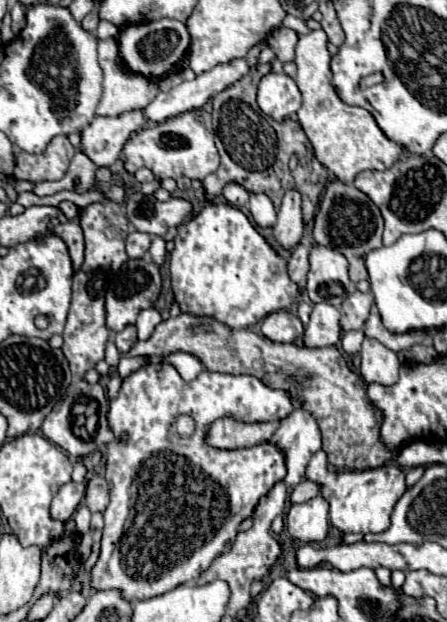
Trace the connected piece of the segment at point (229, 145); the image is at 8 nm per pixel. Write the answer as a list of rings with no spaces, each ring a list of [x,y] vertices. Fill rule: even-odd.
[[[270,64],[254,66],[240,82],[236,82],[232,88],[224,92],[218,92],[212,98],[212,106],[214,106],[212,118],[214,118],[216,134],[222,140],[222,146],[220,146],[222,162],[214,174],[208,174],[202,180],[204,194],[208,200],[216,200],[222,196],[222,188],[226,184],[238,182],[252,194],[266,194],[278,208],[282,202],[282,194],[286,190],[298,190],[302,194],[304,224],[308,224],[316,214],[320,194],[328,182],[328,172],[314,158],[312,146],[302,126],[296,120],[286,118],[282,122],[274,122],[274,118],[262,114],[262,110],[256,106],[258,82],[268,72],[270,72]],[[292,154],[298,158],[298,166],[294,170],[288,168],[288,160]]]

